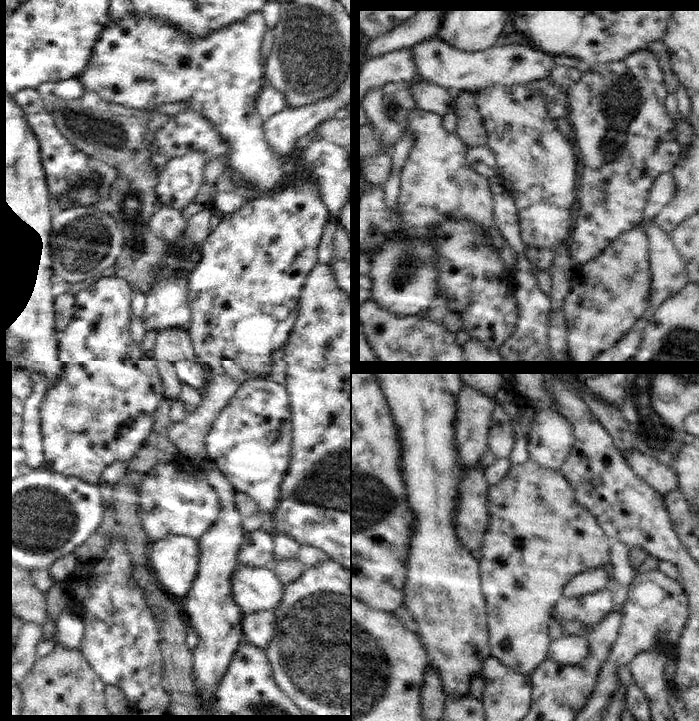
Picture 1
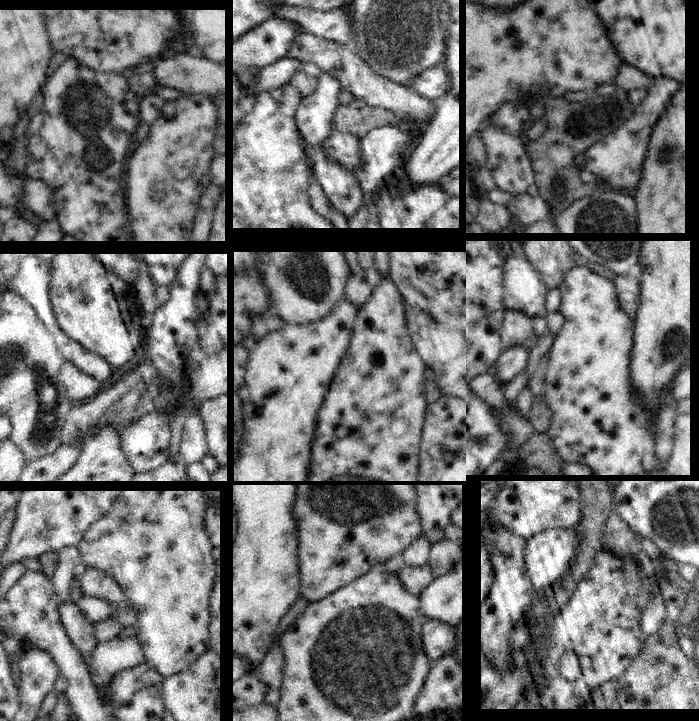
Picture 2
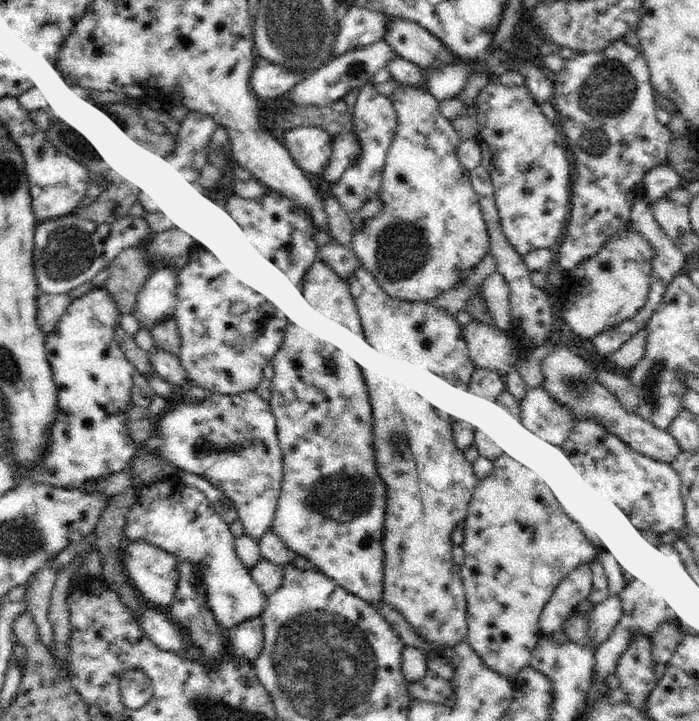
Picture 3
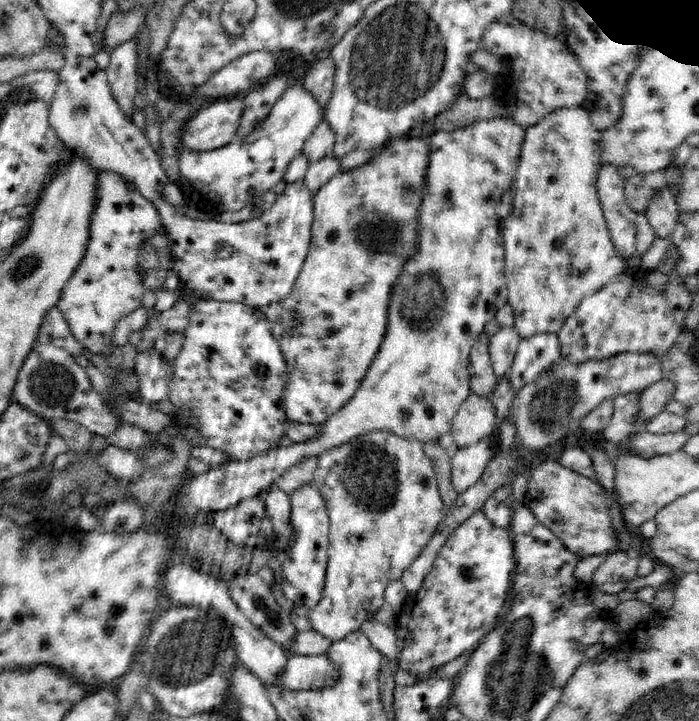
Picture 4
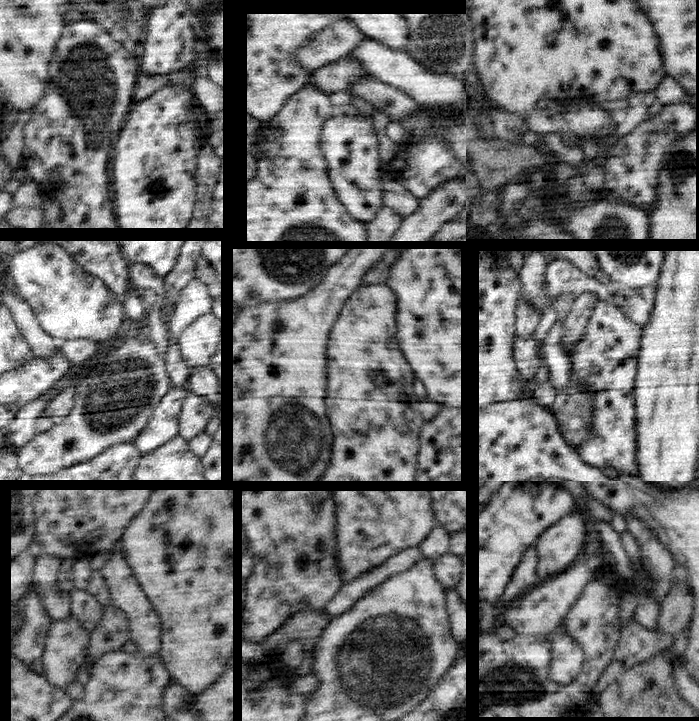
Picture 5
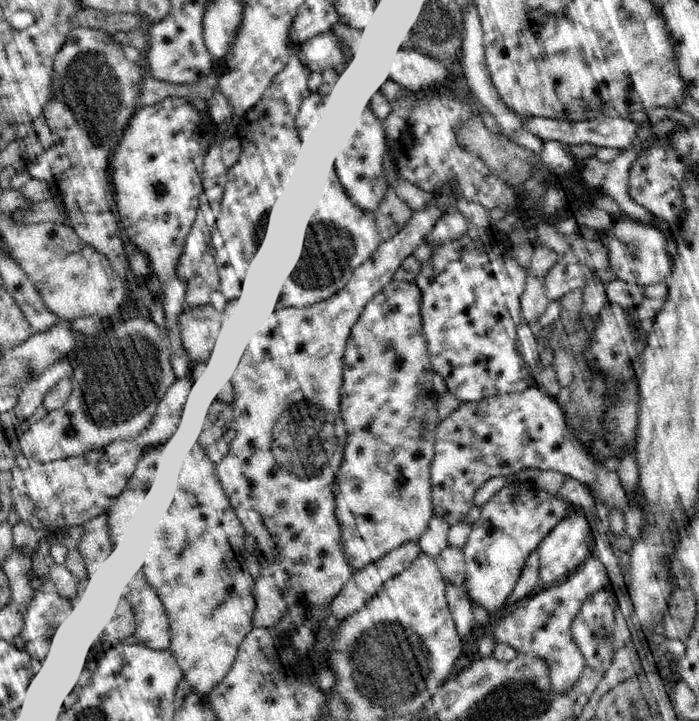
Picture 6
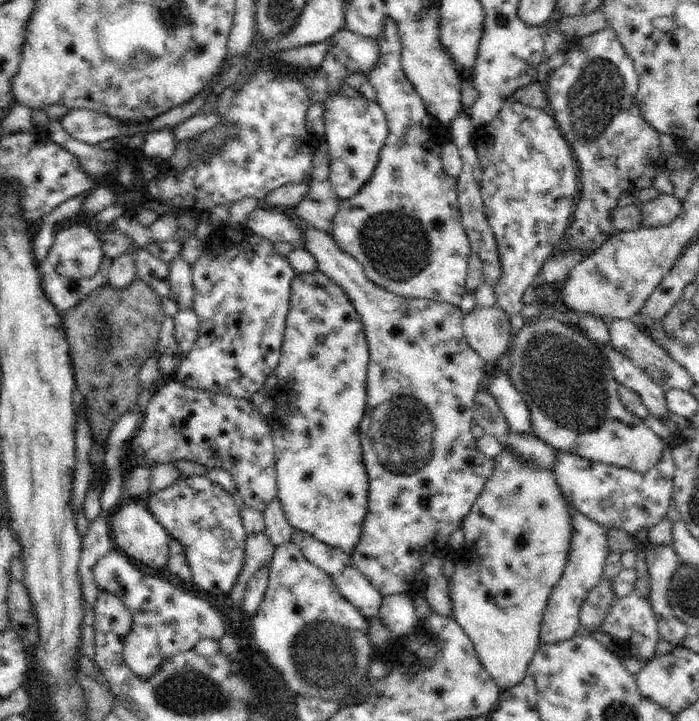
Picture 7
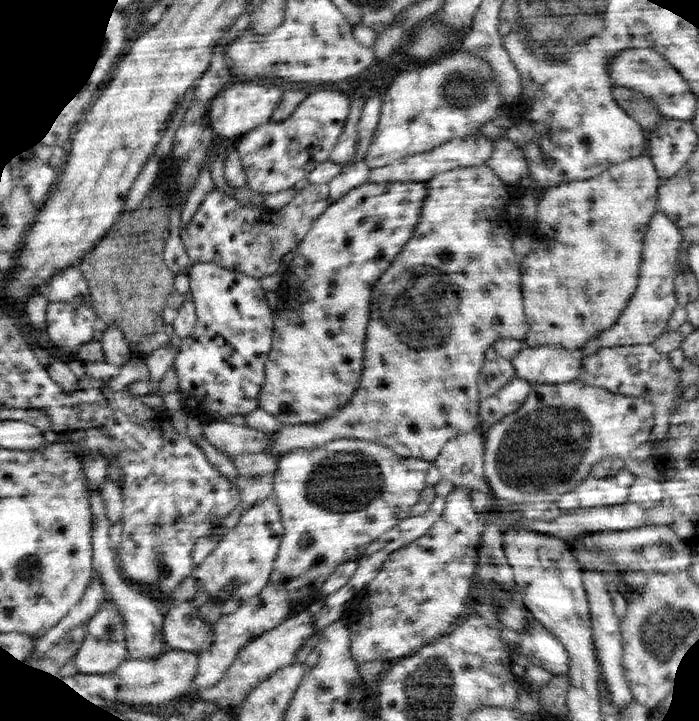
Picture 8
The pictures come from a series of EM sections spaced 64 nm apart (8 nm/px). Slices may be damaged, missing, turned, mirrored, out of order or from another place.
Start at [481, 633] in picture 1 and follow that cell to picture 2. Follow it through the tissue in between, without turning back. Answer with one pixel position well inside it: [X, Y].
[290, 371]

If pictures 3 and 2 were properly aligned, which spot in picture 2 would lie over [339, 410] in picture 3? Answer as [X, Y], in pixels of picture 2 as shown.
[355, 416]

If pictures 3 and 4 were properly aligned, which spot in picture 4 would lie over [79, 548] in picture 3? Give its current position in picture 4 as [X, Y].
[147, 120]

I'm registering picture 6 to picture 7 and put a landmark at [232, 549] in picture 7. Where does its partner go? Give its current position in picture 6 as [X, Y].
[480, 556]

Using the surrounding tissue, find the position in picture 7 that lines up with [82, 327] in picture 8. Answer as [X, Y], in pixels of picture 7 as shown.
[86, 261]

